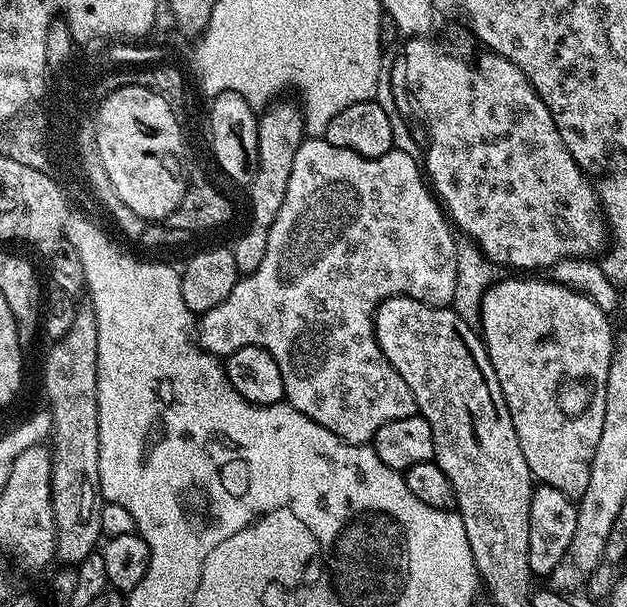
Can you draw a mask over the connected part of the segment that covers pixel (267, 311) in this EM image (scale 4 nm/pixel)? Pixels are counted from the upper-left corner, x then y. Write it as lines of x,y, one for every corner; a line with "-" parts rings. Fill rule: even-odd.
324,136
307,137
296,152
296,161
292,164
292,176
288,176
284,204
280,204
280,212
268,232
268,252
264,252
264,260
260,260
260,268
256,268
256,272
239,277
238,283
232,288
232,292
228,292
226,299
197,319
196,341
203,350
215,356
229,356
234,350
245,346
264,348
274,357
276,364
280,364
280,376
284,376
285,401
289,405
295,406
297,410
304,412
304,416
316,420
316,424
328,428
328,432
340,436
346,442
369,443
374,434
380,428
384,428
384,424
392,420
404,420
418,413
412,388
404,384
400,372
396,372
396,368
388,364
384,352
378,347
374,335
374,313
386,298
418,298
429,306
449,307
453,303
458,255
458,242
453,233
455,234
455,231
433,189
428,185
423,167
415,155
405,154
403,150
395,148
379,158
365,158
348,148
336,148
336,144
332,144

